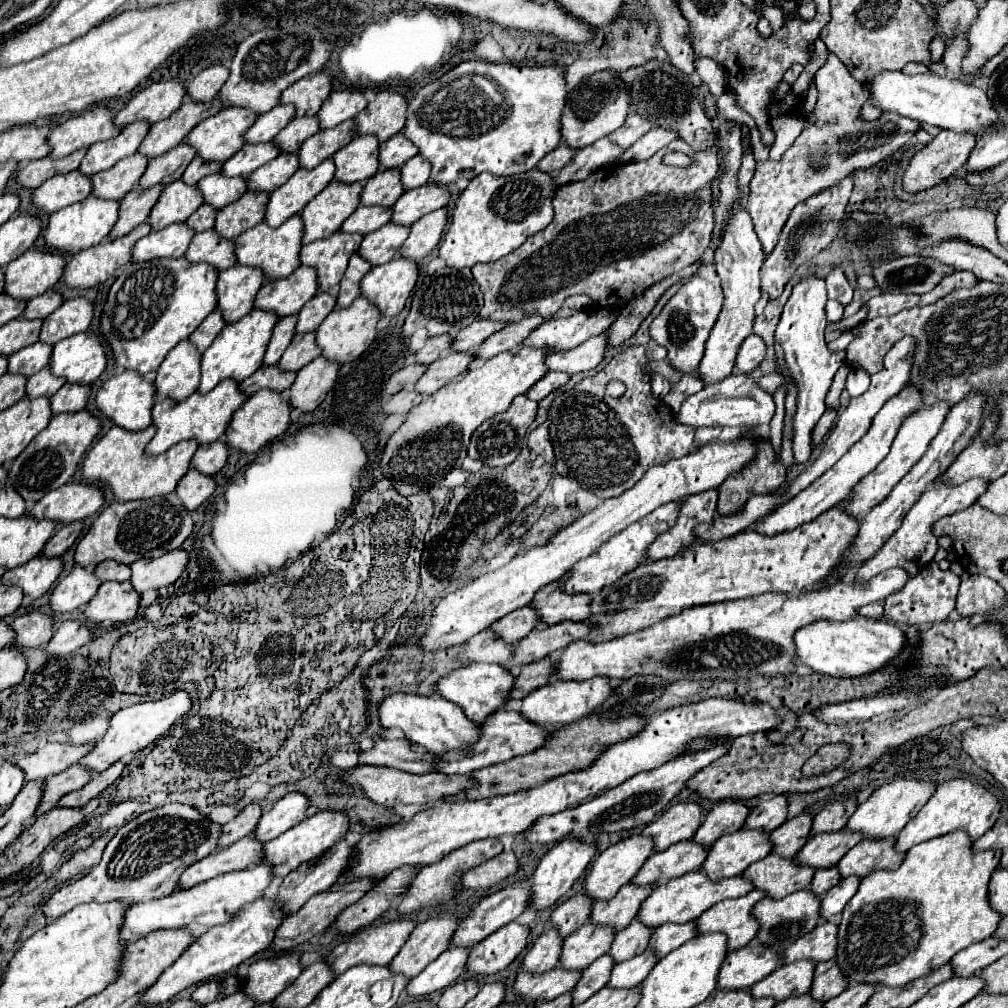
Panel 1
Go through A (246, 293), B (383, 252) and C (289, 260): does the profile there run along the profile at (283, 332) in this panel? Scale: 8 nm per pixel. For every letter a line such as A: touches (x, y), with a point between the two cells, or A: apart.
A: apart
B: apart
C: apart

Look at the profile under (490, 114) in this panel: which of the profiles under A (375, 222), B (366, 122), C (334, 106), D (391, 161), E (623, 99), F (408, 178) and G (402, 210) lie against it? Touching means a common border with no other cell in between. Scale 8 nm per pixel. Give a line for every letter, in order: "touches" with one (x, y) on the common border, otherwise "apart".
A: apart
B: touches (406, 114)
C: apart
D: touches (411, 141)
E: touches (561, 115)
F: touches (431, 165)
G: touches (439, 183)

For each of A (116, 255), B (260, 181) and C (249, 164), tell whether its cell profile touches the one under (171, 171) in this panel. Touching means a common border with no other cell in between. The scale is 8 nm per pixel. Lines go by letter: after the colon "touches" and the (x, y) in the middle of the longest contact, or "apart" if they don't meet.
A: apart
B: apart
C: apart

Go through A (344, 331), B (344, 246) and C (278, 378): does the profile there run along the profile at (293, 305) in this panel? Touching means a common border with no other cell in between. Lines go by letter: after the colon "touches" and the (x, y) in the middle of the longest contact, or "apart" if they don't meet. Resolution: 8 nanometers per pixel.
A: apart
B: touches (316, 272)
C: apart

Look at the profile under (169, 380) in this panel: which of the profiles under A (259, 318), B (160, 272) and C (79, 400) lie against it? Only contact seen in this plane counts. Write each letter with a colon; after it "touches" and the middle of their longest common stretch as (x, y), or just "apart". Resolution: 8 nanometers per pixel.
A: touches (200, 371)
B: touches (169, 351)
C: apart

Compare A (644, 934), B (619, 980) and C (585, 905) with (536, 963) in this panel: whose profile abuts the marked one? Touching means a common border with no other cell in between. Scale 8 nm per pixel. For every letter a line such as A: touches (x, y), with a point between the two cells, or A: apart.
A: apart
B: apart
C: touches (558, 931)

